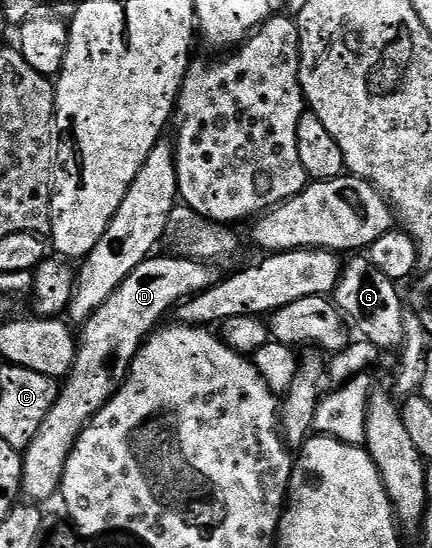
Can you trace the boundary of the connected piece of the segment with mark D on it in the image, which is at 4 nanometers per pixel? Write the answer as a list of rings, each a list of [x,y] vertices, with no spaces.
[[[160,255],[150,257],[106,297],[106,301],[79,328],[76,356],[70,373],[63,380],[60,395],[54,401],[38,437],[30,441],[23,452],[22,491],[29,500],[41,501],[55,496],[64,476],[68,454],[83,433],[88,421],[99,413],[111,399],[118,384],[132,367],[134,357],[145,339],[161,326],[164,314],[220,282],[221,272],[216,272],[211,262],[191,257]]]

